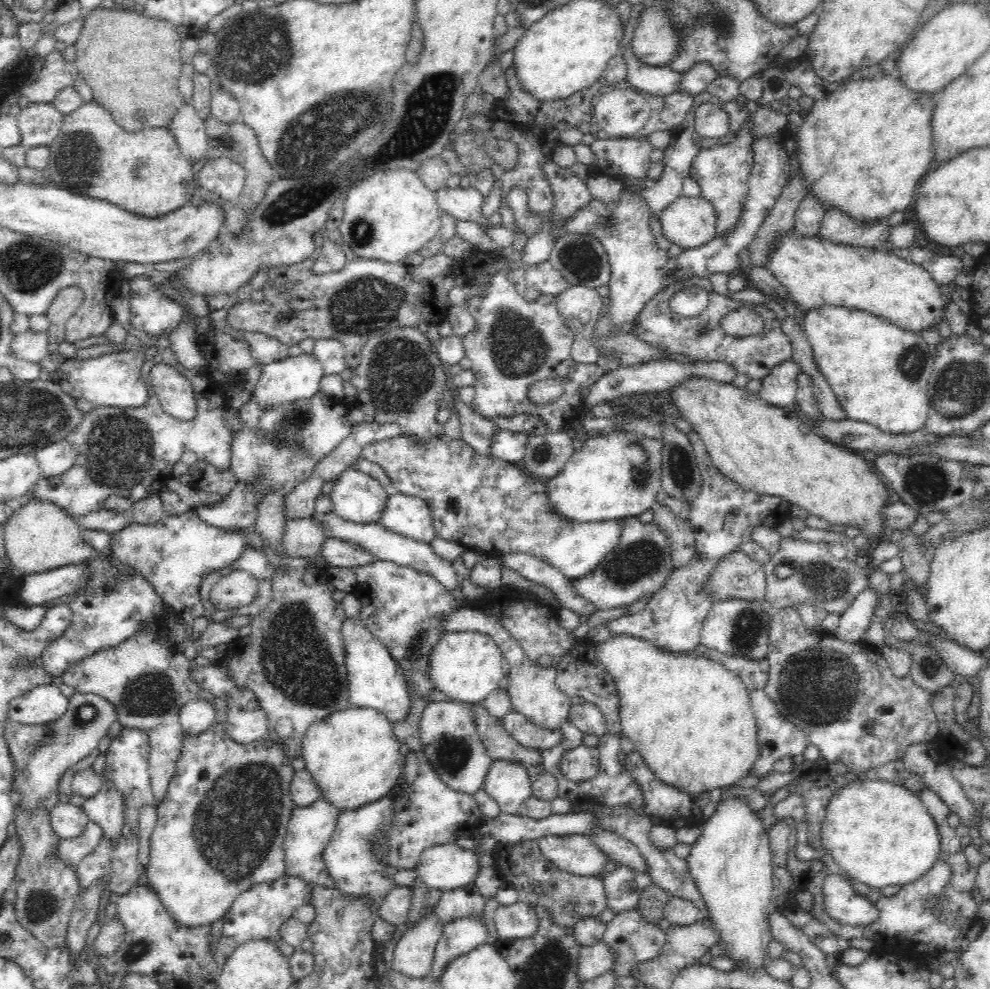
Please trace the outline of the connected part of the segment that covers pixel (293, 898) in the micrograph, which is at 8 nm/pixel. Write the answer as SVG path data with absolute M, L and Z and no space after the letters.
M284 875L274 882L264 882L264 884L255 884L249 890L242 892L234 902L231 903L226 914L224 914L224 924L222 936L216 944L215 961L222 968L228 956L234 952L236 946L248 942L248 940L258 940L266 938L276 944L277 948L284 956L290 956L294 952L292 946L286 944L281 939L280 927L287 921L292 914L304 905L312 904L312 888L314 886L302 878Z

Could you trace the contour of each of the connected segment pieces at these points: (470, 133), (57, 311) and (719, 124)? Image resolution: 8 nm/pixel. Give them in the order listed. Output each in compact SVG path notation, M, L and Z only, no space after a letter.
M618 53L611 58L611 62L606 66L602 76L590 84L590 86L571 94L565 99L536 100L527 90L522 88L514 64L505 71L506 85L508 85L508 94L504 98L498 98L494 102L494 112L492 116L492 125L488 130L467 128L461 134L457 135L454 144L450 144L450 148L455 151L456 157L461 162L464 171L469 172L470 169L476 172L482 172L484 168L478 168L478 164L482 162L480 156L480 147L482 142L490 140L490 138L505 138L516 143L518 147L518 158L515 167L510 174L496 174L495 180L504 182L504 192L508 194L510 188L523 188L528 195L528 206L534 214L544 214L548 210L553 210L554 191L546 178L543 164L552 160L554 149L557 145L562 144L559 134L562 131L571 128L578 129L581 124L590 124L593 122L593 106L595 97L598 97L602 86L617 87L624 86L627 78L628 66L623 56Z
M75 285L58 291L56 298L47 310L47 317L50 320L47 330L49 342L60 345L66 341L66 324L77 313L84 300L84 292Z
M703 101L695 108L695 129L701 137L717 139L726 136L729 126L729 114L718 105Z

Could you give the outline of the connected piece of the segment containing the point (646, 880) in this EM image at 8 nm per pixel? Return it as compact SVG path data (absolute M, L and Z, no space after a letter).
M618 864L603 876L603 880L608 897L607 908L615 913L637 908L640 894L653 884L648 872L638 872L627 864Z

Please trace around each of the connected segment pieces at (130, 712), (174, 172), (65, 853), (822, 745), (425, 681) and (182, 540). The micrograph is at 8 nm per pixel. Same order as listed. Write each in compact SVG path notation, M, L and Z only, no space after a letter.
M144 628L139 630L134 636L126 638L124 642L120 642L118 646L110 646L104 648L104 650L98 650L98 652L77 660L60 674L62 682L72 686L75 692L96 694L110 702L110 705L116 711L116 720L123 727L137 728L143 730L148 735L150 746L149 774L152 791L158 803L164 799L170 780L175 774L176 764L181 756L182 742L186 735L179 721L180 709L187 702L204 699L214 701L216 723L223 723L228 714L229 704L226 700L215 699L214 694L208 688L203 688L190 679L191 667L191 661L178 653L177 645L170 641L166 630L164 636L158 636L158 634L151 633L150 630L146 631L146 628Z
M93 100L83 102L76 110L63 114L60 134L48 148L49 181L52 180L72 192L101 198L140 216L154 218L184 206L191 200L198 186L193 175L192 162L182 154L176 137L170 132L169 127L160 126L144 128L138 132L126 132L116 124L113 116L110 116L110 111Z
M90 821L80 836L71 839L61 839L56 844L56 852L54 853L64 865L76 867L87 854L90 854L96 848L102 836L102 828Z
M795 607L783 608L773 611L771 621L769 622L769 646L767 661L769 662L769 677L766 683L766 694L774 702L782 717L793 722L802 733L808 737L810 745L818 747L820 756L830 763L842 763L846 765L847 772L854 774L864 774L870 769L874 770L890 762L902 759L908 746L914 743L928 742L935 738L939 740L939 726L936 713L932 706L932 693L918 686L909 674L898 677L889 667L887 660L881 655L878 649L864 641L858 643L849 643L840 641L832 634L825 634L821 631L808 630L802 622L802 617Z
M378 560L364 566L356 566L352 570L356 578L356 584L350 592L356 595L356 598L360 601L358 620L376 640L380 641L383 647L386 647L388 653L398 663L410 695L414 694L416 698L425 702L425 706L429 705L434 701L431 699L431 695L436 689L429 675L430 655L434 645L446 633L441 628L441 622L460 608L460 599L454 597L450 593L450 589L446 588L434 576L392 561Z
M193 510L179 515L163 516L151 525L126 525L113 533L108 553L134 571L138 571L166 606L179 613L182 621L189 627L194 618L205 616L208 604L199 593L199 586L207 574L236 561L248 548L246 529L226 530L206 524Z

